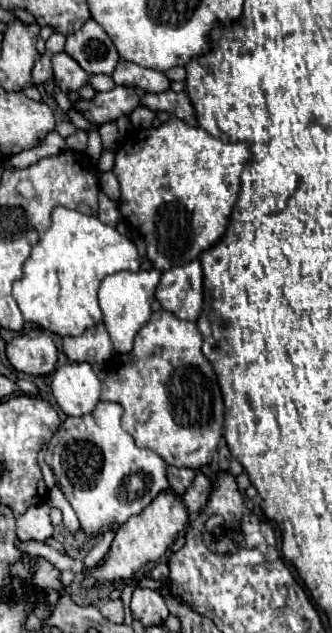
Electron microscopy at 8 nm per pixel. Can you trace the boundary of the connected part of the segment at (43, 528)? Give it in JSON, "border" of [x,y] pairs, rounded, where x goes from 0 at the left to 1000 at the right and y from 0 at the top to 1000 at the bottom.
{"border":[[[108,798],[48,820],[48,845],[60,855],[133,855],[157,845],[163,833],[145,820],[145,804],[145,798]]]}

